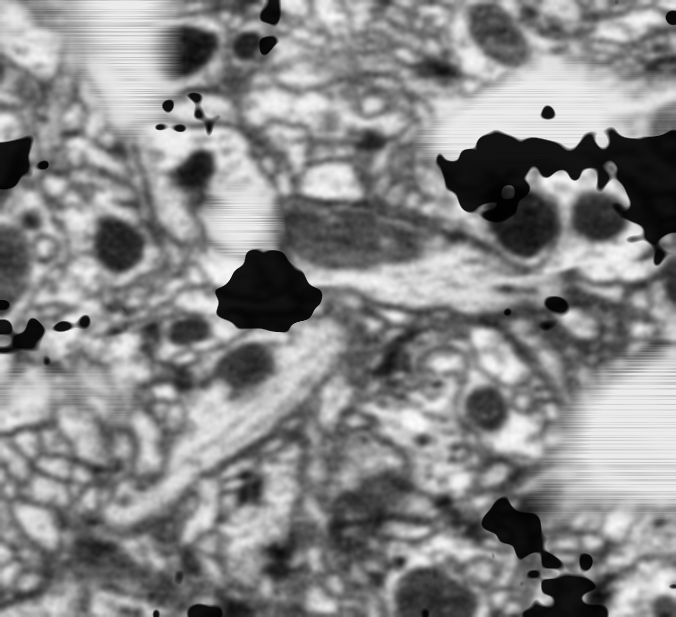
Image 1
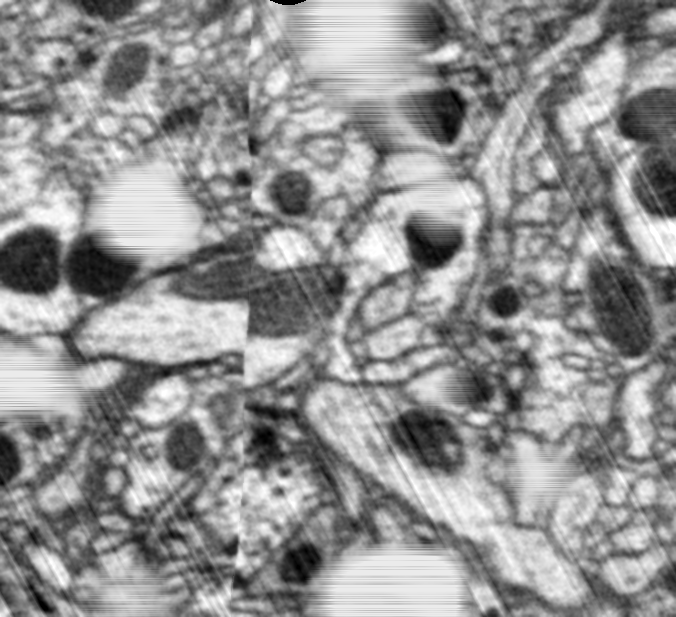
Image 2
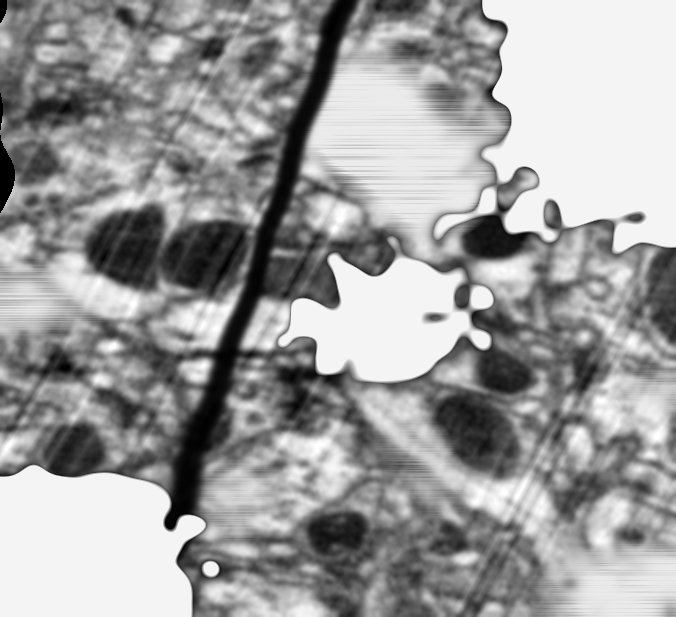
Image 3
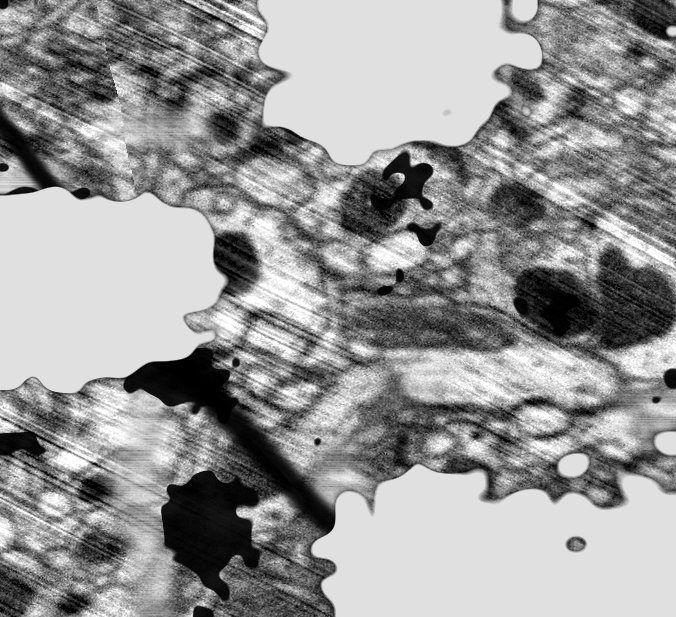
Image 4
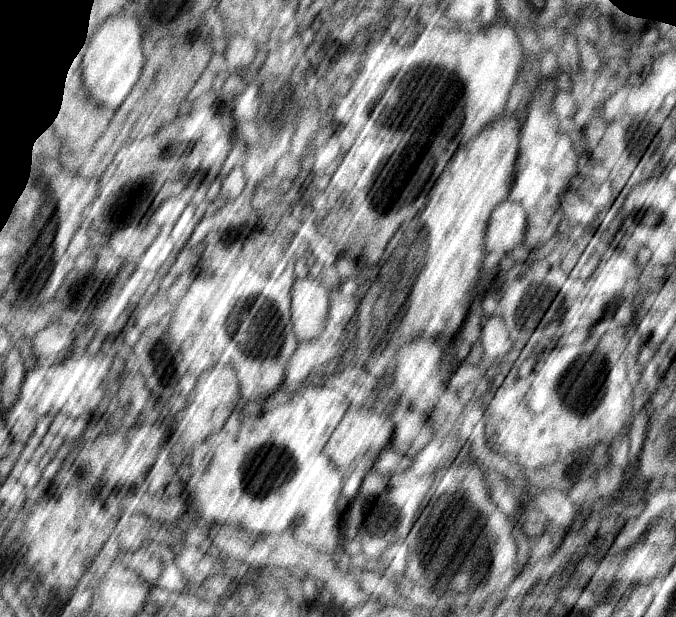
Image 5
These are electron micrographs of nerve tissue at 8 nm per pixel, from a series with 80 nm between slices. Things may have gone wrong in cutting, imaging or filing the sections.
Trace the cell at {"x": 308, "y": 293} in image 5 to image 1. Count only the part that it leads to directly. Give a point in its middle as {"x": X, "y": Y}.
{"x": 337, "y": 181}

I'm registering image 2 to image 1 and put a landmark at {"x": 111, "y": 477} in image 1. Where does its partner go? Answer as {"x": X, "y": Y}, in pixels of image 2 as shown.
{"x": 564, "y": 536}

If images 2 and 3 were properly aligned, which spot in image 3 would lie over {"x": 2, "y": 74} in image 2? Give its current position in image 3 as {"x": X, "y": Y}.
{"x": 118, "y": 60}

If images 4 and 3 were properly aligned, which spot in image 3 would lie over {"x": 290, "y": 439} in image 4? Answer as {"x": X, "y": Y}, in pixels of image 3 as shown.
{"x": 398, "y": 394}

